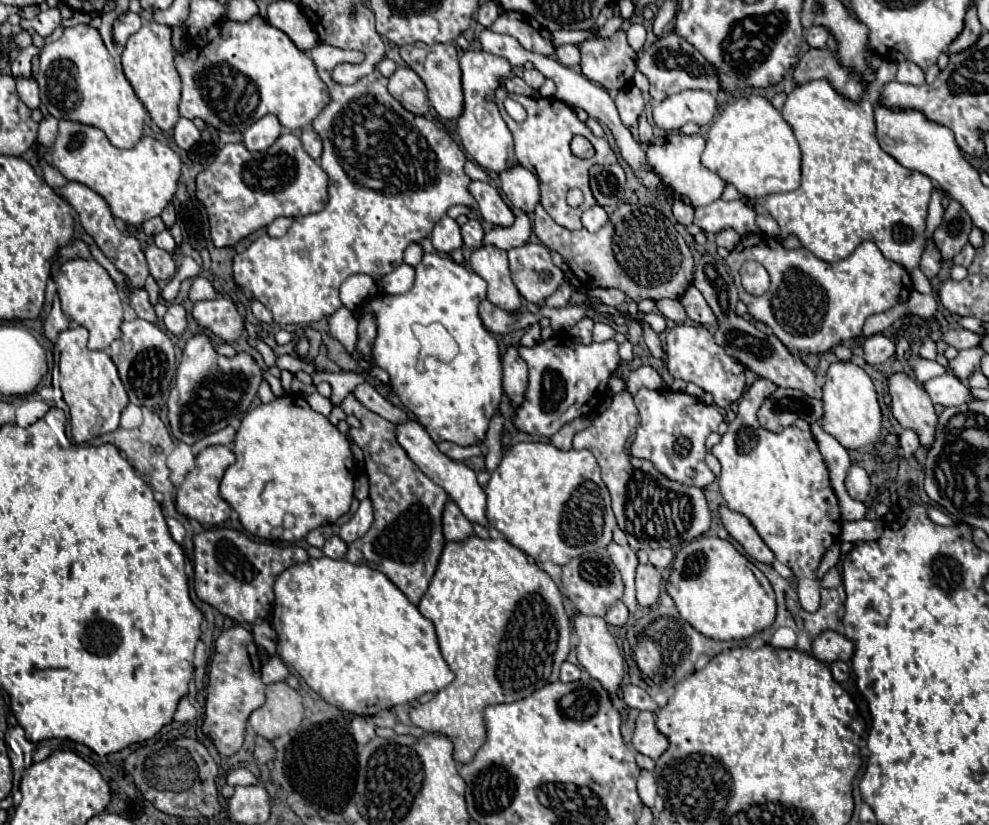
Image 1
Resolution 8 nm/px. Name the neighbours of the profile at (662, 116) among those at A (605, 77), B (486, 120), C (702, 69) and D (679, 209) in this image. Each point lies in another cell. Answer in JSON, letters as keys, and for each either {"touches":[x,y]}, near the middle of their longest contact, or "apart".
{"A":"apart","B":"apart","C":{"touches":[684,90]},"D":"apart"}

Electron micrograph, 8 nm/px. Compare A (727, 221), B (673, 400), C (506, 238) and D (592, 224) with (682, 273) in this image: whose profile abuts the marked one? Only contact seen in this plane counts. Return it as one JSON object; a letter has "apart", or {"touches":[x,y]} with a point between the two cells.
{"A":"apart","B":"apart","C":{"touches":[531,224]},"D":{"touches":[600,228]}}

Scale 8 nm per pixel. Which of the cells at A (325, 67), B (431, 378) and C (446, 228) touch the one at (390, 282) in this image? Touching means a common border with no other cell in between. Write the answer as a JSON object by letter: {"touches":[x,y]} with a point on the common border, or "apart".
{"A":{"touches":[391,271]},"B":{"touches":[402,292]},"C":"apart"}

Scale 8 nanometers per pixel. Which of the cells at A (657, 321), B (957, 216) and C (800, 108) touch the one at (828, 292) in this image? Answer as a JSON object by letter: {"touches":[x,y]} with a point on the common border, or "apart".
{"A":"apart","B":"apart","C":{"touches":[853,251]}}

